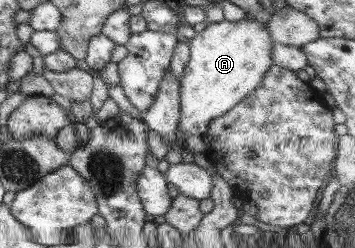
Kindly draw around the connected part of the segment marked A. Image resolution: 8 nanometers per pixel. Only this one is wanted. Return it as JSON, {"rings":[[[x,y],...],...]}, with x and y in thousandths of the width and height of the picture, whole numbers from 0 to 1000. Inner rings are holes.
{"rings":[[[744,77],[665,89],[625,81],[586,93],[530,165],[532,246],[504,319],[504,476],[499,520],[518,560],[521,593],[541,609],[583,601],[586,500],[631,464],[738,327],[755,270],[766,266],[761,198],[766,149],[755,141]]]}

